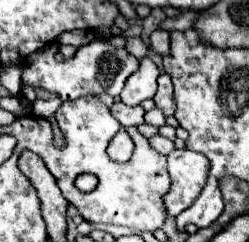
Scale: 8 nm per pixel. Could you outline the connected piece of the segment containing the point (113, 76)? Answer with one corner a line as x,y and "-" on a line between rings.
96,38
90,44
78,48
78,52
74,54
74,58
64,60
64,62
56,62
54,58
54,44
34,52
26,64
22,66
21,84
29,86
40,86
56,96
62,98
62,102
66,100
76,100
88,94
100,96
100,94
110,94
110,96
118,96
124,82
128,80
128,76
132,76
138,70
140,62
138,58
134,58
130,52
126,52
124,48
114,48
112,44

